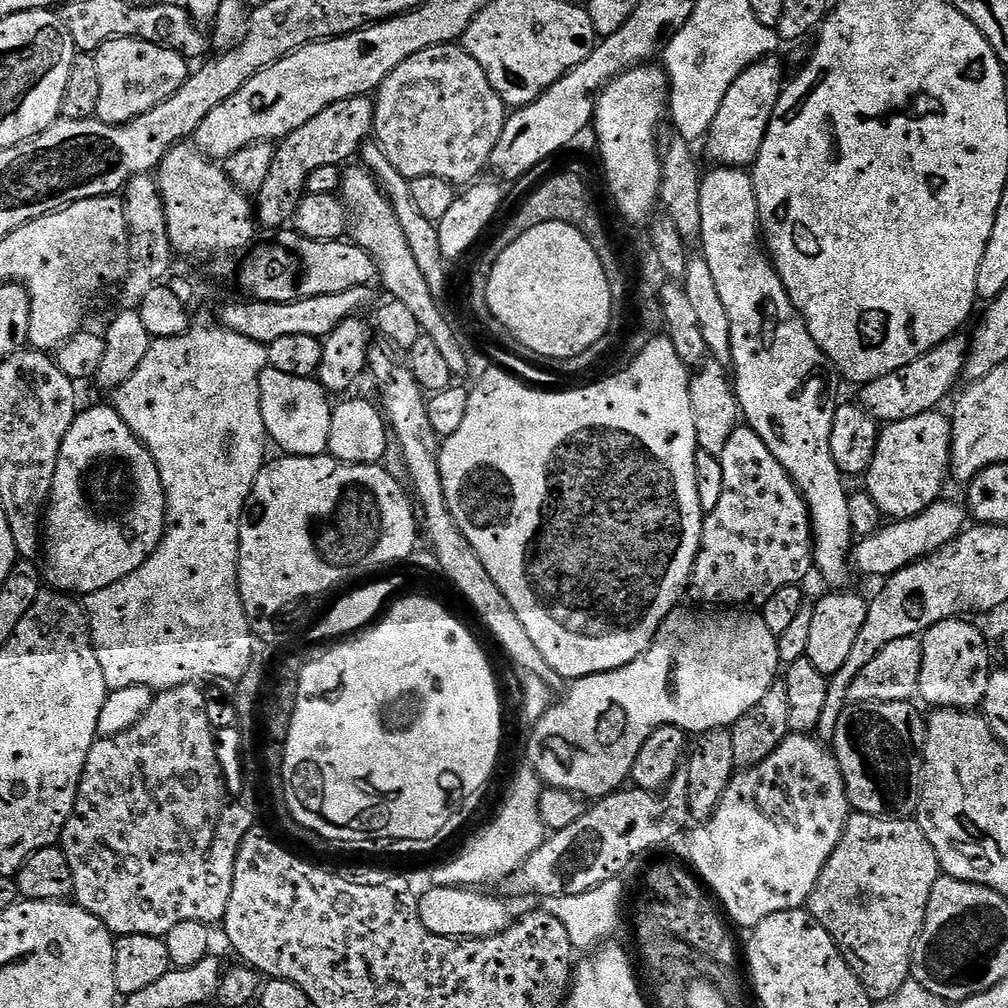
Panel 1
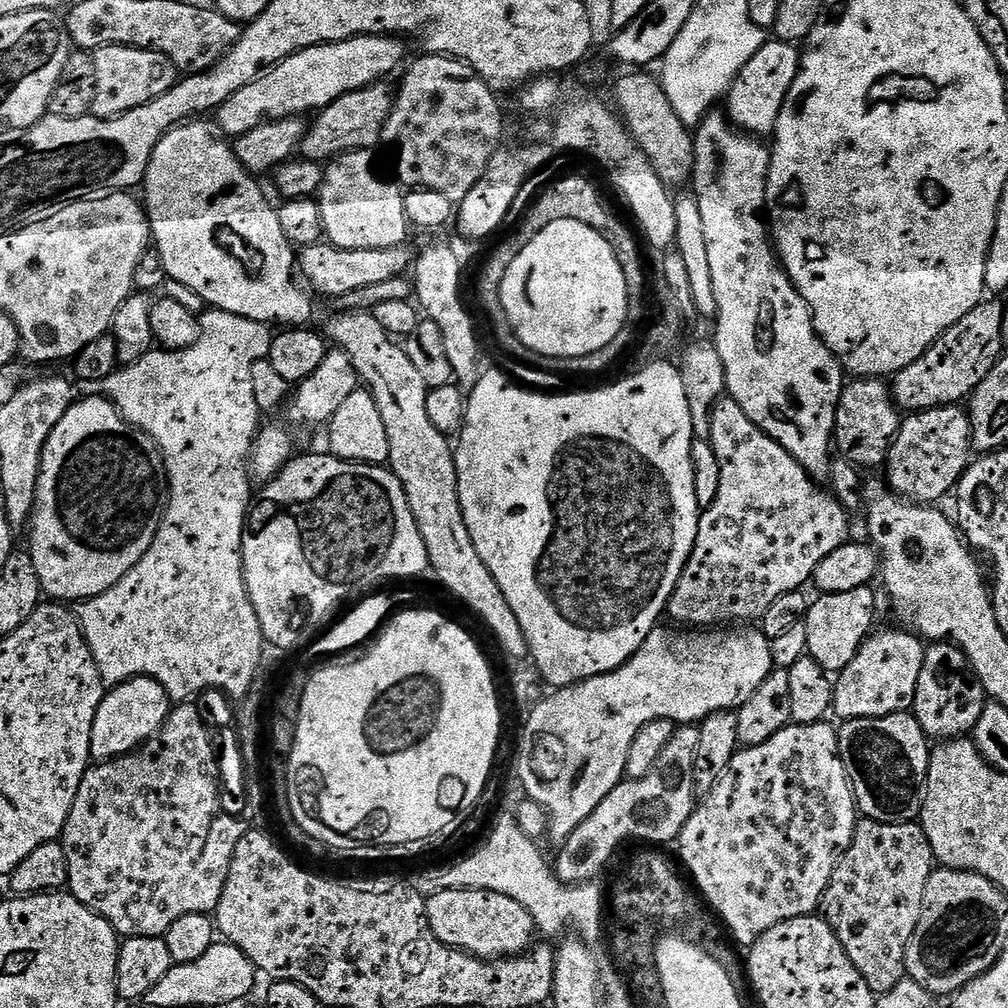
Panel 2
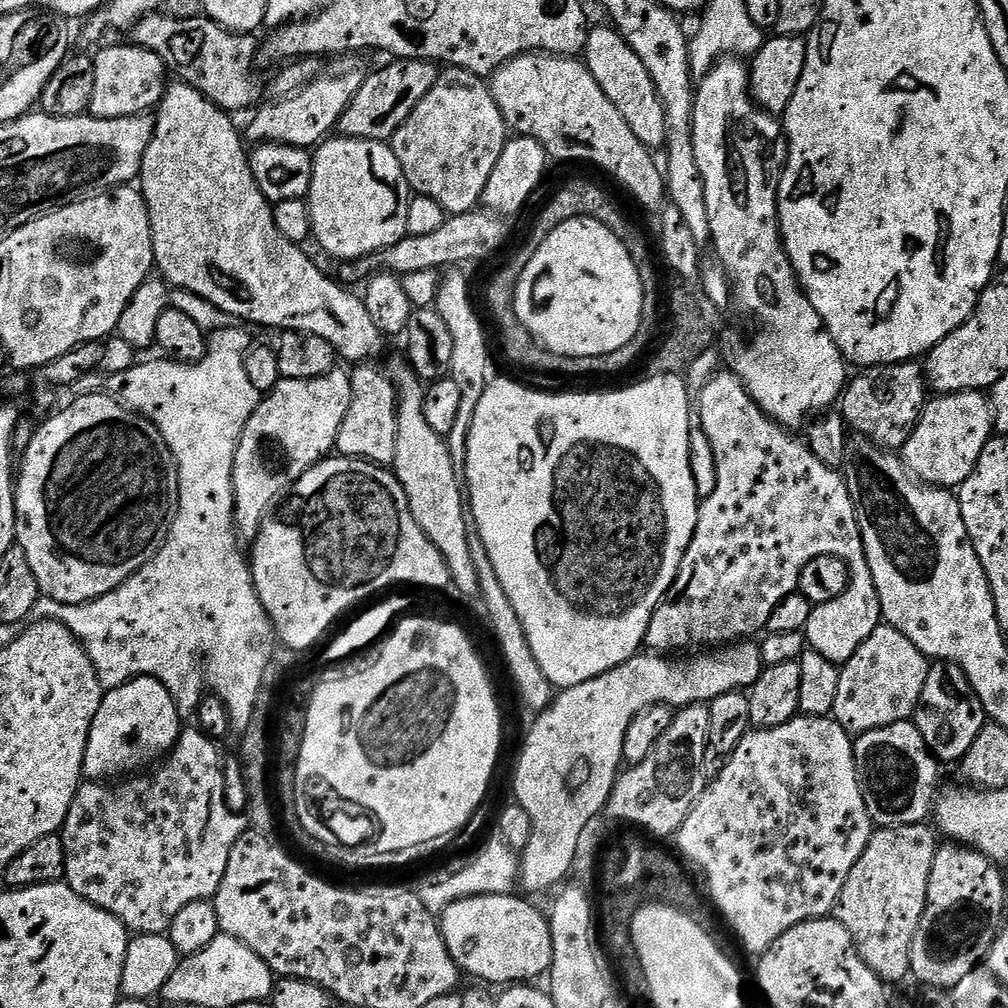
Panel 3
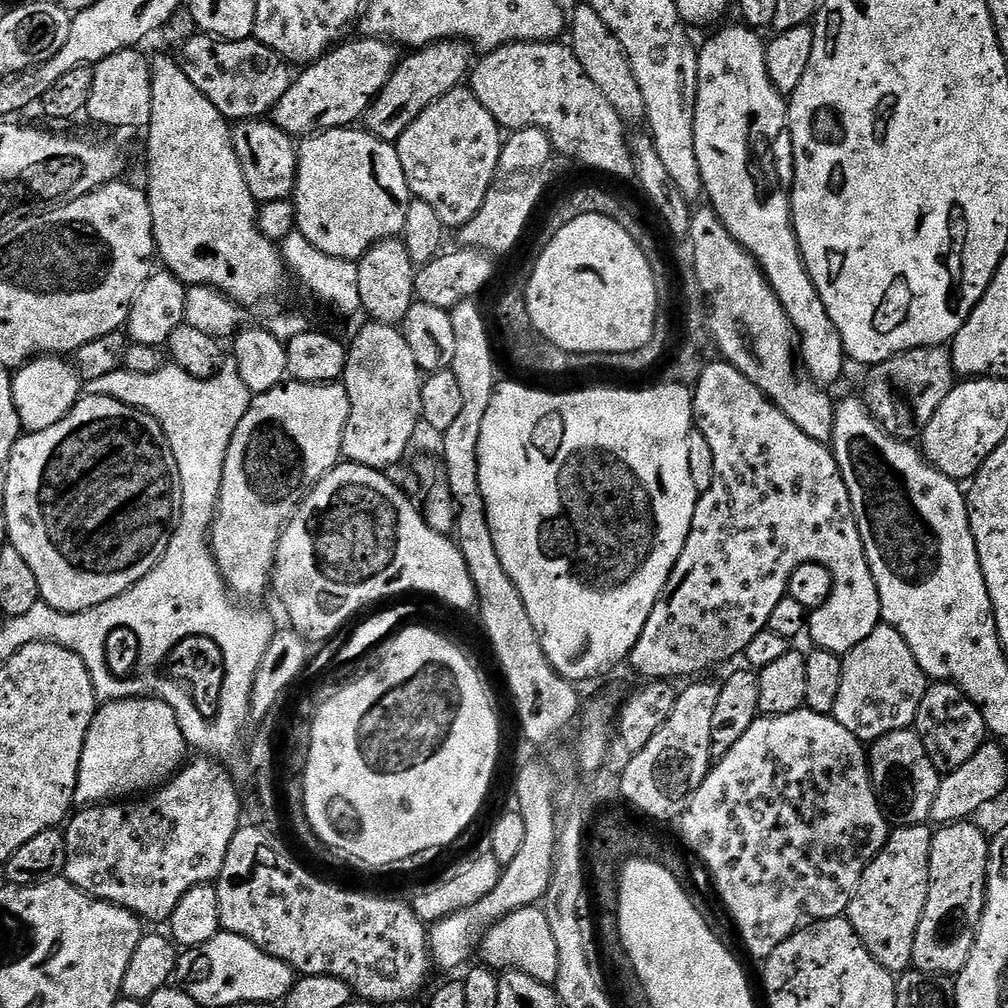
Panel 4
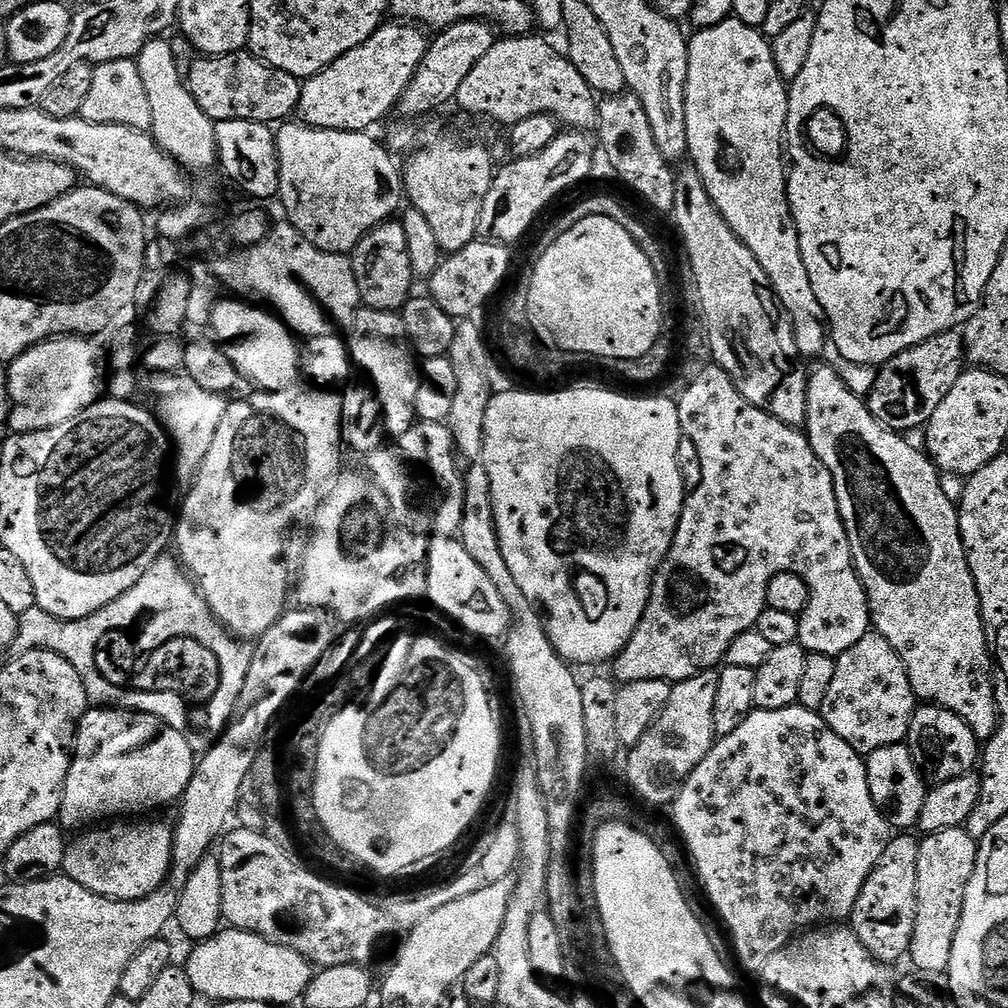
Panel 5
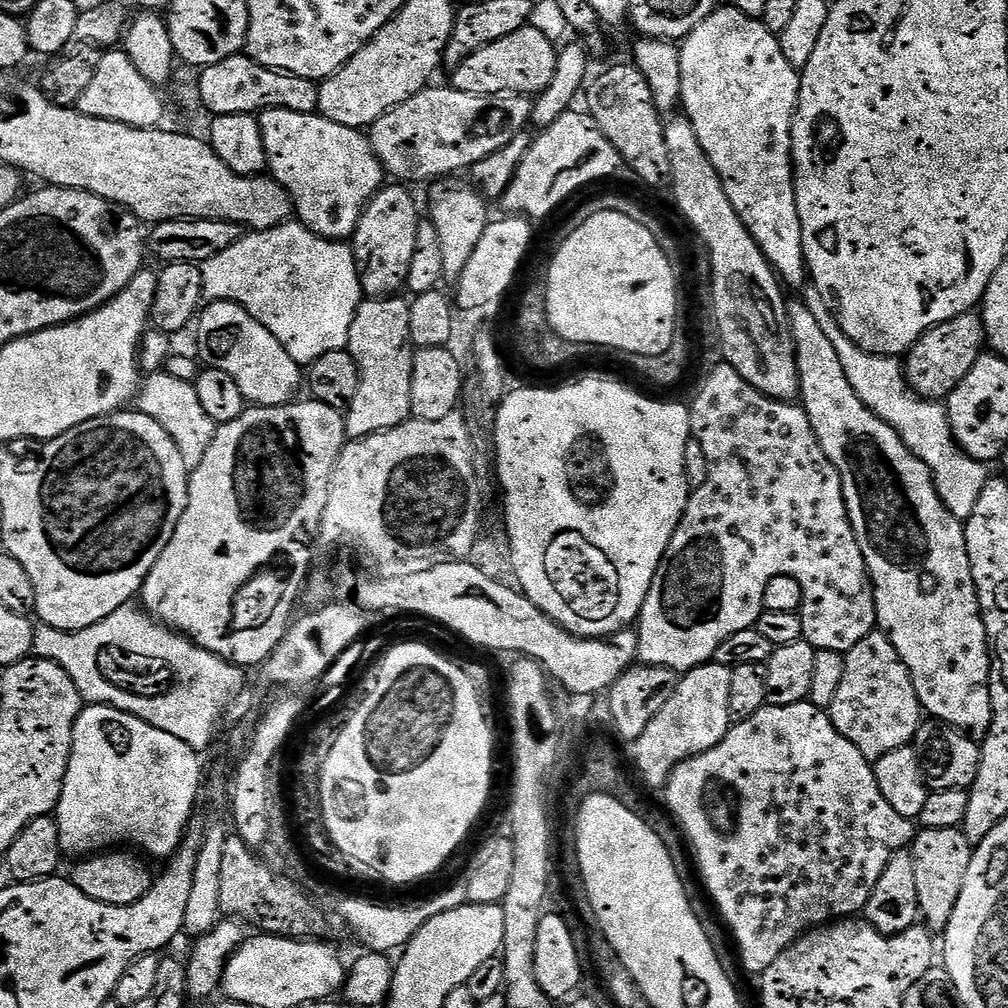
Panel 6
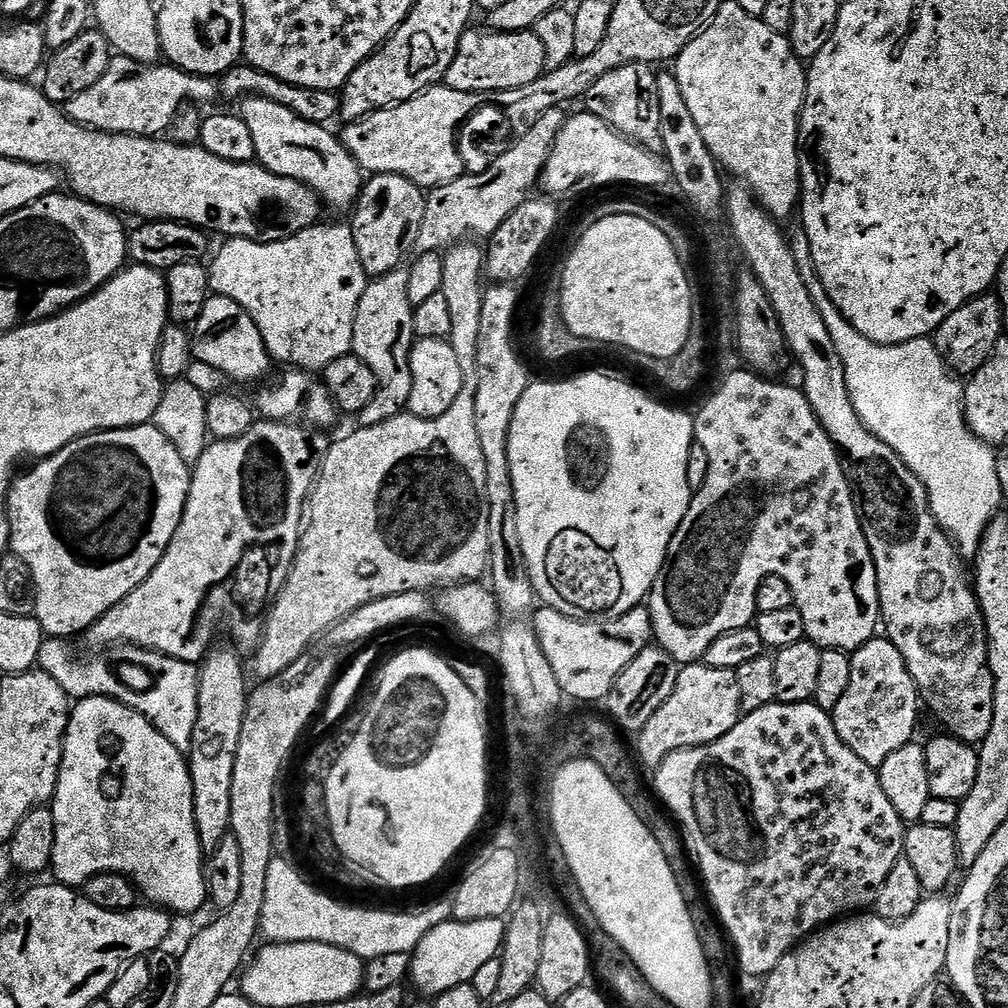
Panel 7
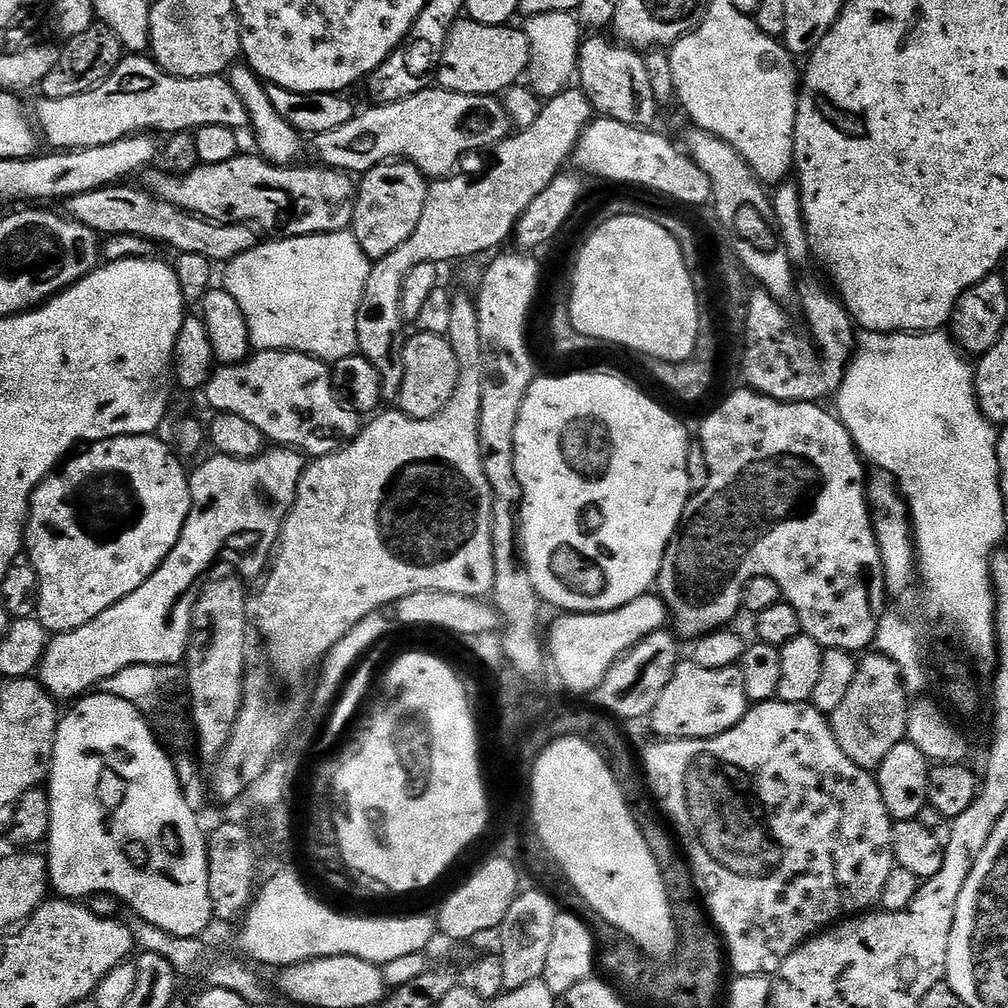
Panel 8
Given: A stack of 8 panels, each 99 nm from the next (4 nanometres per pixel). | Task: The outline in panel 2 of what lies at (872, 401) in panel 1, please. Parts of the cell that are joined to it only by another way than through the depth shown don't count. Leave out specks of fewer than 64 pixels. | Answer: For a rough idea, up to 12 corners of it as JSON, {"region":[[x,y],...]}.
{"region":[[981,300],[896,373],[908,414],[971,397],[1005,351],[1004,308]]}

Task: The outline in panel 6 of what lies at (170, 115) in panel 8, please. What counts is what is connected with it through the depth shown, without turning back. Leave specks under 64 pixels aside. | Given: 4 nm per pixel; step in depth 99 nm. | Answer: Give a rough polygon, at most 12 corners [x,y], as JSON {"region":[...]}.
{"region":[[123,50],[101,55],[75,107],[90,118],[154,128],[157,85]]}

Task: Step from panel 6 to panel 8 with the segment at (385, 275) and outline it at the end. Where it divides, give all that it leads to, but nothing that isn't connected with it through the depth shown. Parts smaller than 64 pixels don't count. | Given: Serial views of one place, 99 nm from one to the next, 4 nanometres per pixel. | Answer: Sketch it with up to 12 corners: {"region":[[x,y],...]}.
{"region":[[391,159],[359,177],[350,231],[375,262],[422,218],[429,181]]}

